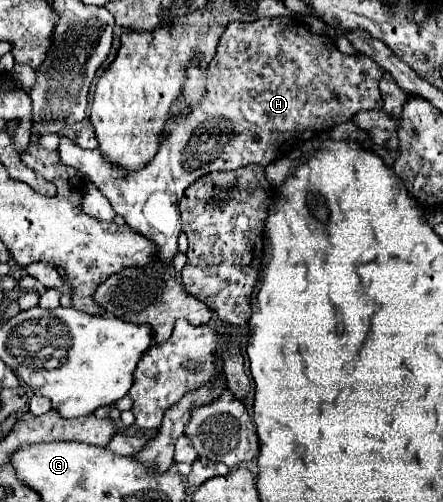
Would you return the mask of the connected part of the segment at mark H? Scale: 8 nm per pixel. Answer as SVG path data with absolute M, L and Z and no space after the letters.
M295 17L257 19L251 22L231 21L227 23L217 43L217 51L209 63L209 71L201 69L197 59L191 59L191 63L187 65L187 79L179 103L171 109L173 115L181 117L181 121L167 123L167 139L163 139L159 151L155 153L155 159L151 159L151 163L147 163L143 171L119 171L119 167L111 167L111 163L103 159L99 147L87 151L77 147L67 137L61 137L59 153L65 165L81 171L111 201L115 213L123 215L125 223L133 231L157 243L159 259L169 263L177 253L177 237L181 233L179 199L193 181L219 169L231 171L251 163L265 167L271 161L285 157L289 151L301 147L305 141L319 137L319 133L327 133L335 125L349 121L355 113L363 109L381 109L381 77L383 69L379 69L373 59L363 53L343 55L329 35L311 33L309 27Z

